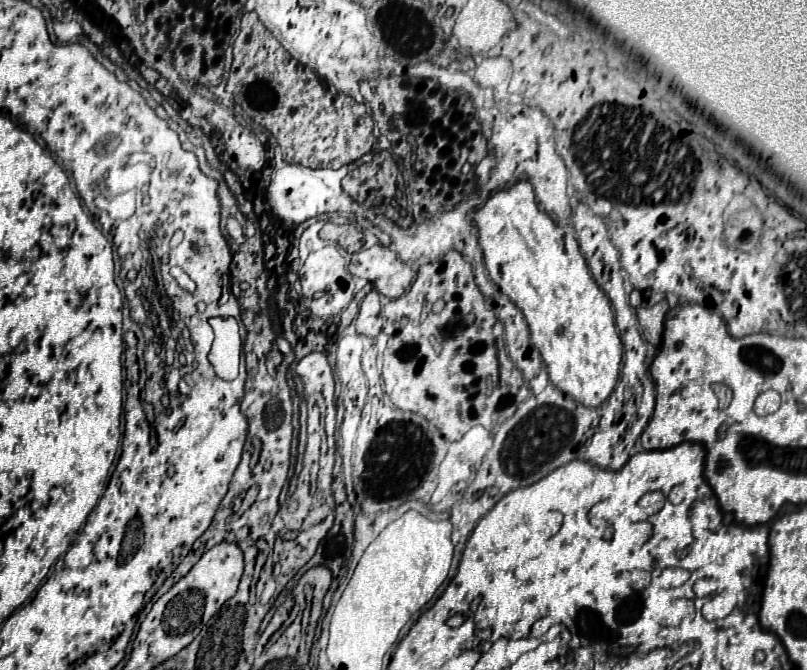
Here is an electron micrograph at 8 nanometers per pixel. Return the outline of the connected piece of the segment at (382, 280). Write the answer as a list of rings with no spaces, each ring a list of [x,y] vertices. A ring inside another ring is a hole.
[[[372,246],[364,248],[356,254],[352,254],[352,262],[348,270],[354,276],[360,276],[368,280],[372,286],[376,284],[378,294],[382,294],[388,300],[400,298],[414,282],[416,272],[398,260],[398,256],[384,246]]]

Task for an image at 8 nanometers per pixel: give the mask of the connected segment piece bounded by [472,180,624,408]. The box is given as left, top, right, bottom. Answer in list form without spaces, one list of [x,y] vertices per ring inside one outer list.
[[[526,180],[492,194],[492,198],[472,214],[472,220],[480,230],[486,270],[498,288],[524,312],[532,344],[542,354],[552,384],[588,408],[602,406],[618,384],[624,346],[614,324],[610,300],[590,276],[586,260],[580,254],[574,228],[560,226],[542,212],[536,204],[534,190]]]

